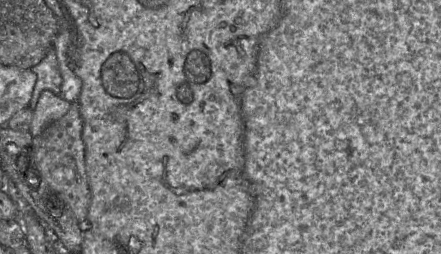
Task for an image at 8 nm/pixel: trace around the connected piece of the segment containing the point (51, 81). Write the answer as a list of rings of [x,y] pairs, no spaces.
[[[54,48],[31,70],[36,74],[37,80],[28,108],[34,110],[44,90],[49,90],[57,96],[61,93],[62,76]]]

